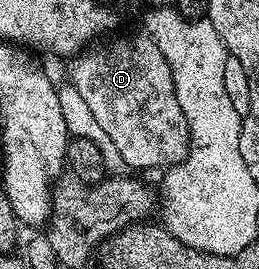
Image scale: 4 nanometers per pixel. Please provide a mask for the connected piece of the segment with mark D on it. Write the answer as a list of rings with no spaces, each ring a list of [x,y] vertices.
[[[144,33],[113,38],[117,37],[84,48],[72,60],[68,82],[87,101],[87,109],[95,116],[102,136],[109,138],[127,166],[168,169],[184,163],[189,155],[189,126],[183,109],[179,109],[179,97],[175,97],[175,81],[167,57]]]

